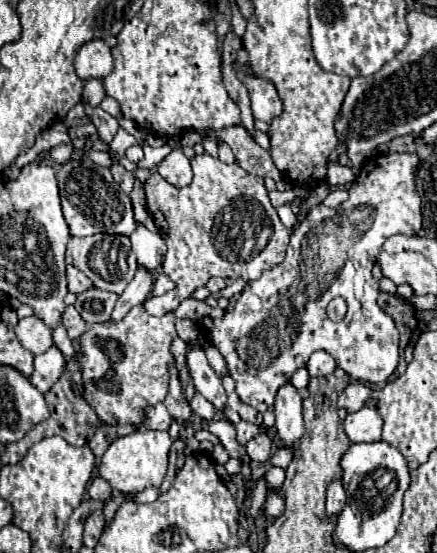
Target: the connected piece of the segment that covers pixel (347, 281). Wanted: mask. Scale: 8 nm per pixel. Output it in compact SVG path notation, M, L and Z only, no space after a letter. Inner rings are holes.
M415 154L373 156L351 184L349 198L333 210L325 208L323 204L311 208L307 218L291 234L285 262L265 270L259 280L247 282L247 286L231 298L225 316L221 320L213 320L215 328L209 330L211 340L221 350L227 362L227 370L235 380L237 396L243 404L249 404L261 414L273 408L277 390L291 380L297 368L307 364L315 350L329 352L337 366L359 382L385 384L387 378L395 372L399 360L399 332L391 316L387 316L377 306L379 282L371 276L371 268L389 236L413 236L421 230L421 200L415 190L417 168L419 158ZM335 296L345 298L349 306L341 322L331 322L327 316L327 304Z

